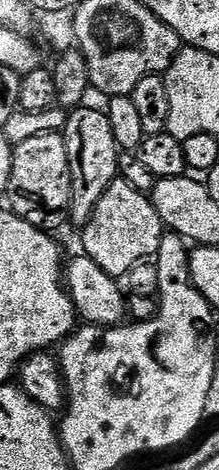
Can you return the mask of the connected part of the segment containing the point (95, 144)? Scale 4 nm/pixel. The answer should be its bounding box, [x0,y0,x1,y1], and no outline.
[63,104,119,228]

